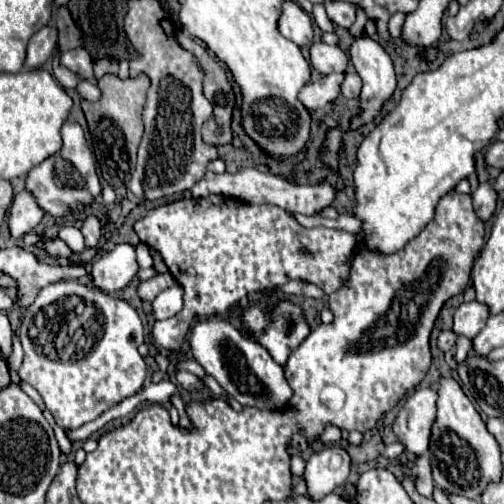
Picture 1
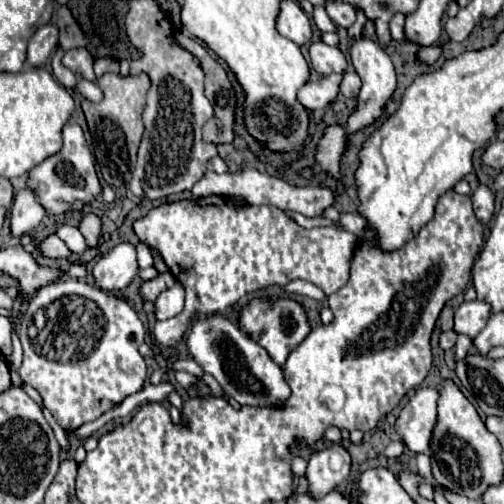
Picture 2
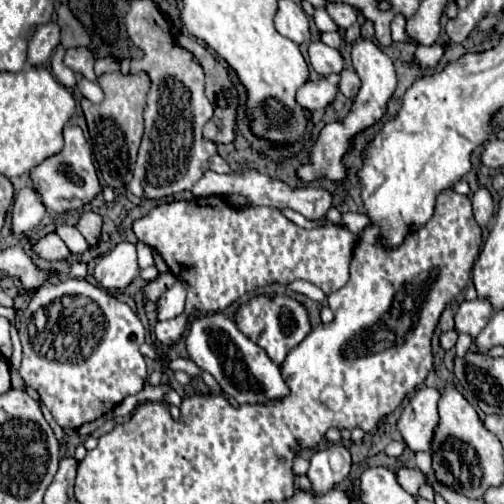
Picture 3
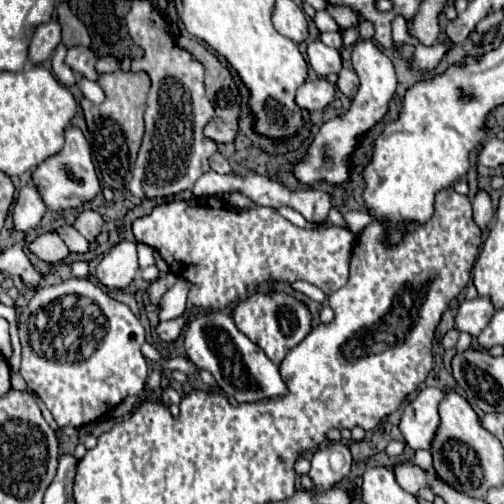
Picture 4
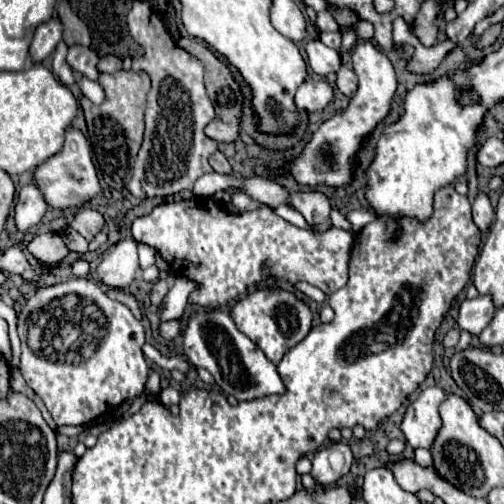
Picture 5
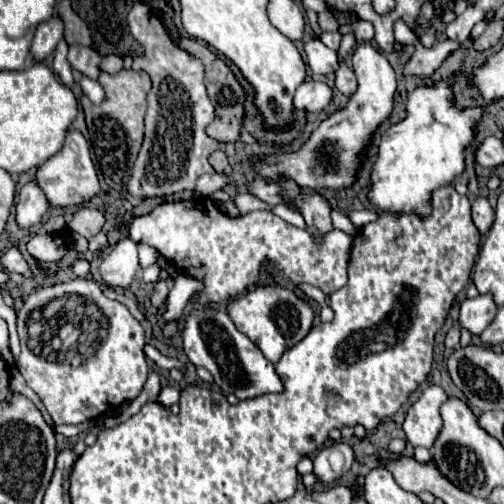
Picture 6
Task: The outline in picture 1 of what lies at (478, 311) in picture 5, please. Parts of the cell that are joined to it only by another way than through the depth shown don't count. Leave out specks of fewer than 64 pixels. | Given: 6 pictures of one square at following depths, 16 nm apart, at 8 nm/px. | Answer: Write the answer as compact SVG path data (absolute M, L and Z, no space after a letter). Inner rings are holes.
M464 302L458 306L458 310L454 312L454 322L452 322L452 332L456 336L466 336L466 338L474 338L486 324L490 312L484 304L480 302Z

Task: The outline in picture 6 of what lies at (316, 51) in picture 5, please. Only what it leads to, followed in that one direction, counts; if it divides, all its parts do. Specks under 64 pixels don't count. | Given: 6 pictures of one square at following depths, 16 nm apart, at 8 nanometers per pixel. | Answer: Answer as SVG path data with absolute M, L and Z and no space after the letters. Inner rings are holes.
M316 38L308 40L304 50L306 50L306 56L308 56L308 66L312 68L314 74L326 76L326 74L338 70L338 54L336 54L336 50L330 50L320 40L316 40Z

